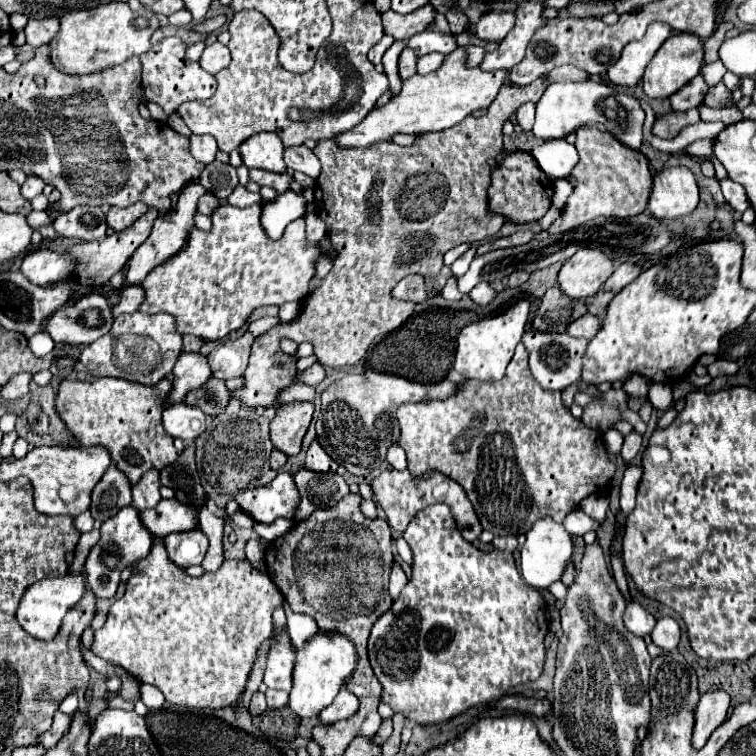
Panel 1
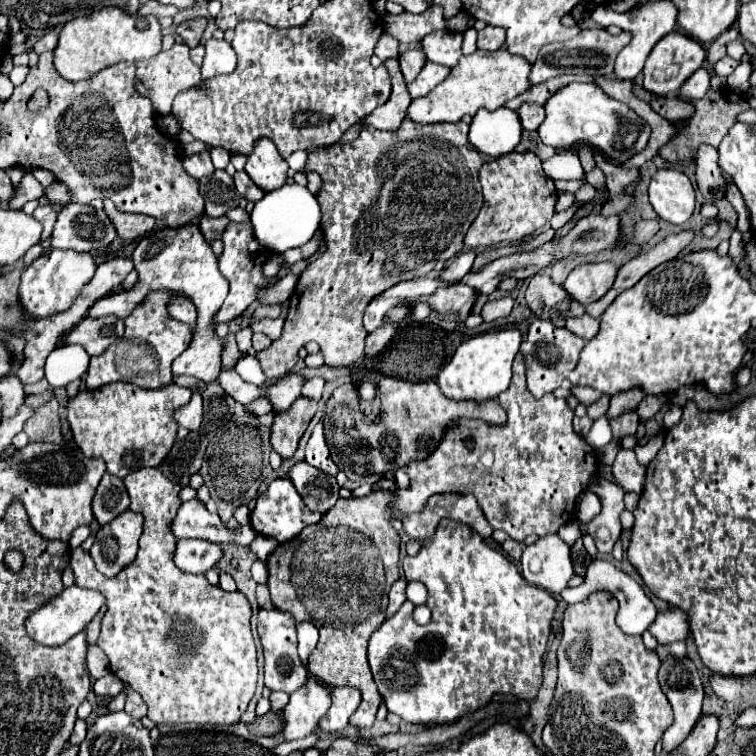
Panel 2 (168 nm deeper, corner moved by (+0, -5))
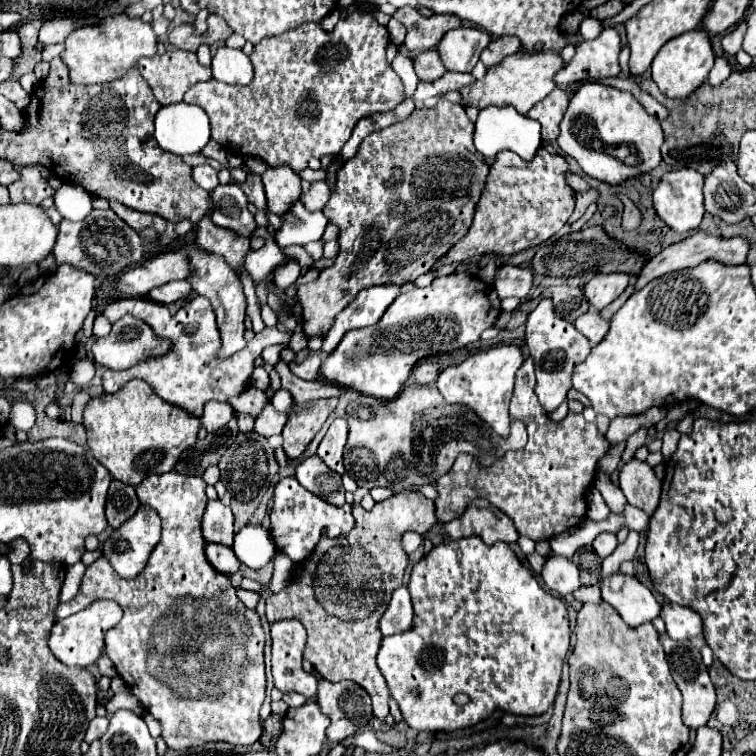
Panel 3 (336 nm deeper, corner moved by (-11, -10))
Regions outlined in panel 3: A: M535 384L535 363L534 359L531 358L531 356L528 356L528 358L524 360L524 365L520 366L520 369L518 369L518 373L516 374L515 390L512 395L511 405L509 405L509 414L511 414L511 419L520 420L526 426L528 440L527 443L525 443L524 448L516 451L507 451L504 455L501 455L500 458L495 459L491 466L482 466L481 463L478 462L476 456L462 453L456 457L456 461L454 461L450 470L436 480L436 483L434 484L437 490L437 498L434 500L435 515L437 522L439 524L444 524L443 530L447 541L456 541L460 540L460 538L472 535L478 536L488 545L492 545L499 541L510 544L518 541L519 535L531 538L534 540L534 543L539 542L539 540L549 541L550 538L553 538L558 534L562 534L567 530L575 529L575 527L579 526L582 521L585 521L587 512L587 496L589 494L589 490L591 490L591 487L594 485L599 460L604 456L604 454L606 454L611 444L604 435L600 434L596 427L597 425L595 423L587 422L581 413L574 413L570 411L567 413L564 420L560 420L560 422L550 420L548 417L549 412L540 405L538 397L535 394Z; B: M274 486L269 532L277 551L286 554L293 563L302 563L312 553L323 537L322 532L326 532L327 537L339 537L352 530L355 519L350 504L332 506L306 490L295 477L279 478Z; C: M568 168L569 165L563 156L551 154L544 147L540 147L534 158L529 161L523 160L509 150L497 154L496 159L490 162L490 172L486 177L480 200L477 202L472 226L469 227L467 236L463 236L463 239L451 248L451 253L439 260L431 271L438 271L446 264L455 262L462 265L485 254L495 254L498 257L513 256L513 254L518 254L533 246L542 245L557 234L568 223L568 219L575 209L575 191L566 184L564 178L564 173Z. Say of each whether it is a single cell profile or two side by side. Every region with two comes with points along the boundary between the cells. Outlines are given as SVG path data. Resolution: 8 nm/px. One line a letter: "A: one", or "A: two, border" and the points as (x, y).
A: two, border (444, 524), (459, 514), (475, 497), (485, 497), (511, 520), (518, 535)
B: one
C: one

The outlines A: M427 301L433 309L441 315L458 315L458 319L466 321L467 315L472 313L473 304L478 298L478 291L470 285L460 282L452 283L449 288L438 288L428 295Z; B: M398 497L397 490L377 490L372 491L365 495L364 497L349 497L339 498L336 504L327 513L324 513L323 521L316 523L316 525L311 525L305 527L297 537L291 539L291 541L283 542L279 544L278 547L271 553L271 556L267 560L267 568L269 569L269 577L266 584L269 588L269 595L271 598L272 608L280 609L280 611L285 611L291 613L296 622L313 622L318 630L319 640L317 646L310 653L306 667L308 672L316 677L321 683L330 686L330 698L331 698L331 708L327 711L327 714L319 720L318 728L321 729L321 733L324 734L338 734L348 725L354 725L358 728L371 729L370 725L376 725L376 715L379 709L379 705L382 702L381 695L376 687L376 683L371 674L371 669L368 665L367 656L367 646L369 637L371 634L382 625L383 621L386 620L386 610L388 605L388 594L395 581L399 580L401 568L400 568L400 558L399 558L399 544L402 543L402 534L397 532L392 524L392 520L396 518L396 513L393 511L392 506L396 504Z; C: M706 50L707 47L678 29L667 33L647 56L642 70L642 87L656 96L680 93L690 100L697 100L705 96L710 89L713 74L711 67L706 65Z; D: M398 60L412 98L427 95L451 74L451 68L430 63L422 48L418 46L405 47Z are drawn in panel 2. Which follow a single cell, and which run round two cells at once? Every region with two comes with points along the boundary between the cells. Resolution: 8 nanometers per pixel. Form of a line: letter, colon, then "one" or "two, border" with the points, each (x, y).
A: one
B: two, border (330, 686), (350, 684), (361, 693), (359, 705), (349, 718), (350, 723)
C: two, border (705, 65), (702, 65), (679, 88), (679, 92)
D: two, border (428, 60), (416, 77), (406, 83)

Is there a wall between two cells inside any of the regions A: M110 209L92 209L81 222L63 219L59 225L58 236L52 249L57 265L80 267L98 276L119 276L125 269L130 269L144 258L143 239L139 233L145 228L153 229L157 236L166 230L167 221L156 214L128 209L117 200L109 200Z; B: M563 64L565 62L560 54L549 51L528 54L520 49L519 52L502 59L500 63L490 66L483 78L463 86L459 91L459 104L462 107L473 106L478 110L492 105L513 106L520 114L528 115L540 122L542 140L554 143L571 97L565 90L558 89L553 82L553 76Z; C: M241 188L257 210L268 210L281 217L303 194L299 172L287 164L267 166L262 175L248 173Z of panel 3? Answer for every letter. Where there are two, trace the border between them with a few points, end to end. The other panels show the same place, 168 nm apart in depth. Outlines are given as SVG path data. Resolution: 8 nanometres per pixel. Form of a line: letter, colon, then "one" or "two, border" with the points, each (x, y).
A: two, border (110, 209), (124, 220), (138, 233)
B: two, border (556, 87), (541, 101), (536, 103), (527, 114)
C: two, border (261, 175), (260, 178), (265, 192), (267, 209)

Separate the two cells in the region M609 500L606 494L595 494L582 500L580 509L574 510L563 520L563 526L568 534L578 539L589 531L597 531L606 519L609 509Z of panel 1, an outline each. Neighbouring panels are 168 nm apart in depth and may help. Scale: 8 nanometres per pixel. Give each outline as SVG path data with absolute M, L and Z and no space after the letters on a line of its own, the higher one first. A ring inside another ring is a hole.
M595 494L594 496L585 497L585 500L581 502L579 510L601 524L606 520L605 516L609 509L609 502L606 494Z
M574 510L563 520L563 526L568 534L574 539L578 539L589 531L597 531L600 528L600 523L589 518L587 514L580 510Z

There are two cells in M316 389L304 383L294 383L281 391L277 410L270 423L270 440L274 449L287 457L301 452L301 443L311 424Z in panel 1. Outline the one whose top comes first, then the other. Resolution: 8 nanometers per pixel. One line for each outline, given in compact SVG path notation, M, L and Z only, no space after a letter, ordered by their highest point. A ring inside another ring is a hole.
M294 383L289 388L281 391L278 405L287 404L290 402L312 402L315 398L316 389L314 386L308 386L304 383Z
M290 402L277 405L270 423L270 440L274 449L281 450L287 457L301 452L301 443L311 424L314 404L312 402Z

